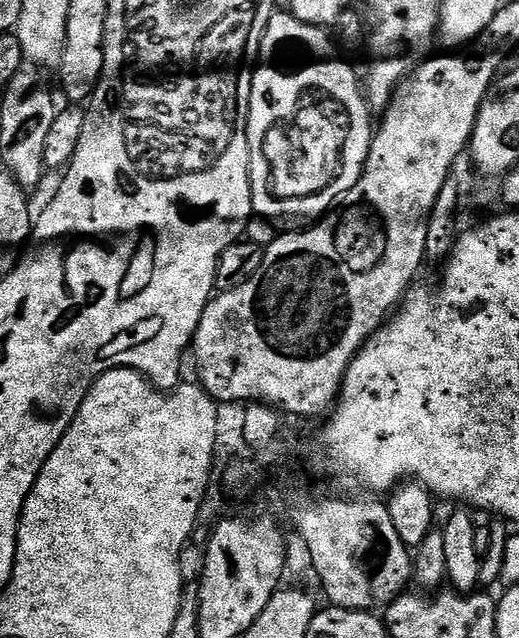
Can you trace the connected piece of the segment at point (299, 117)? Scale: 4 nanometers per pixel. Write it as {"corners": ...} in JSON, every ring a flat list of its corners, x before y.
{"corners":[[314,88,304,90,306,108,294,106,290,114,274,120,262,136,262,160,264,160,264,194,270,198,308,198,316,190,328,192,342,176,342,112,314,112]]}

